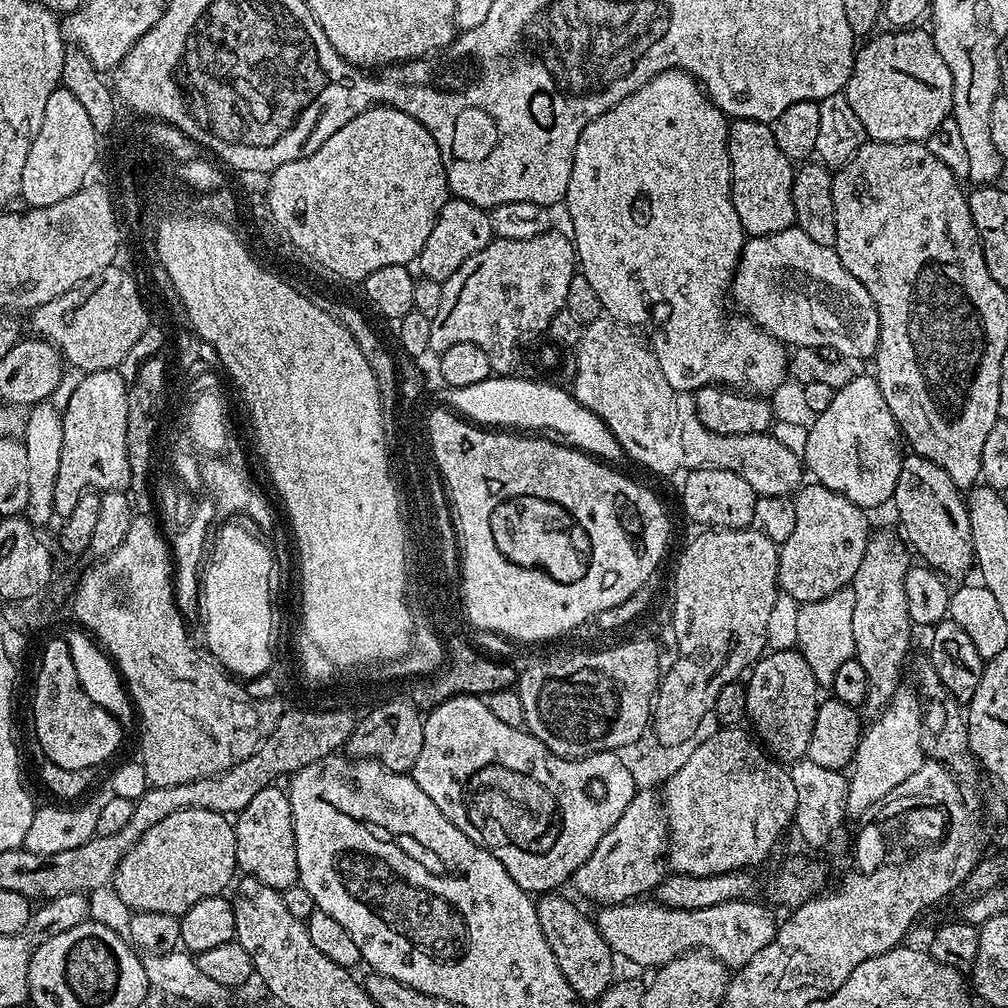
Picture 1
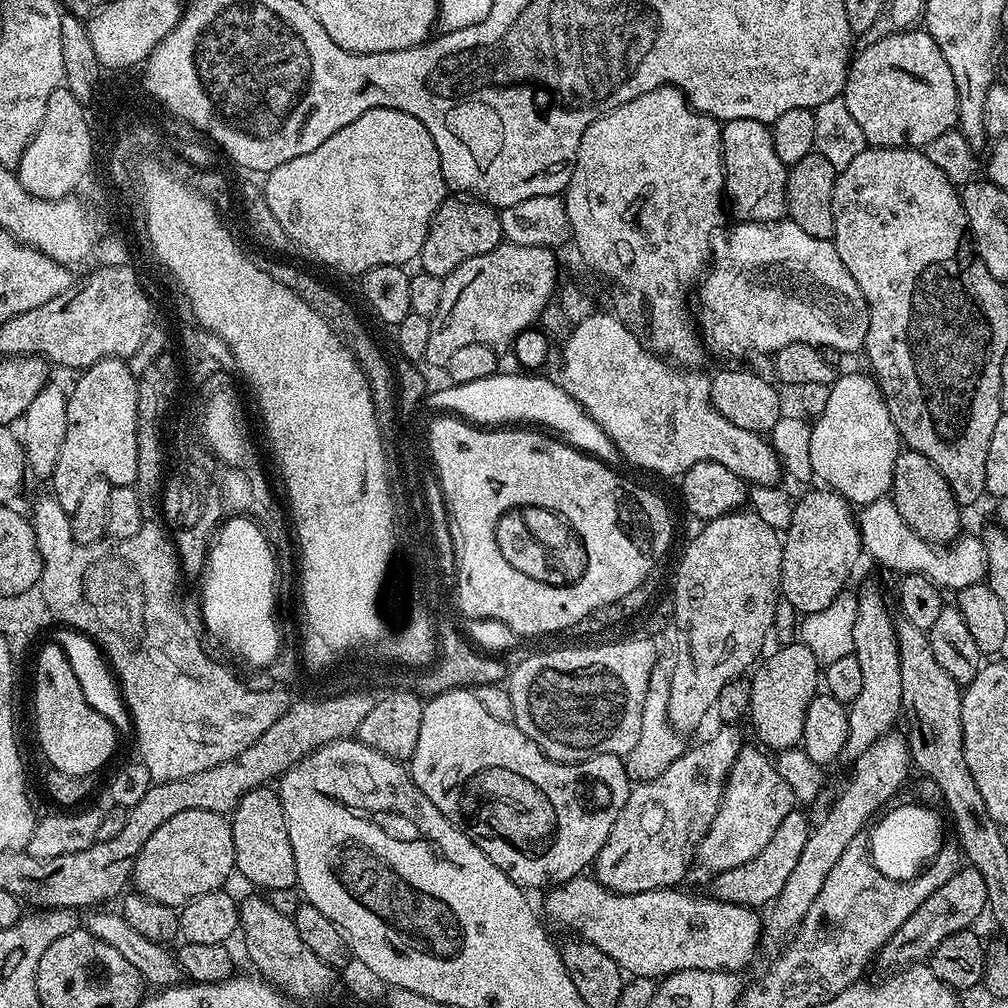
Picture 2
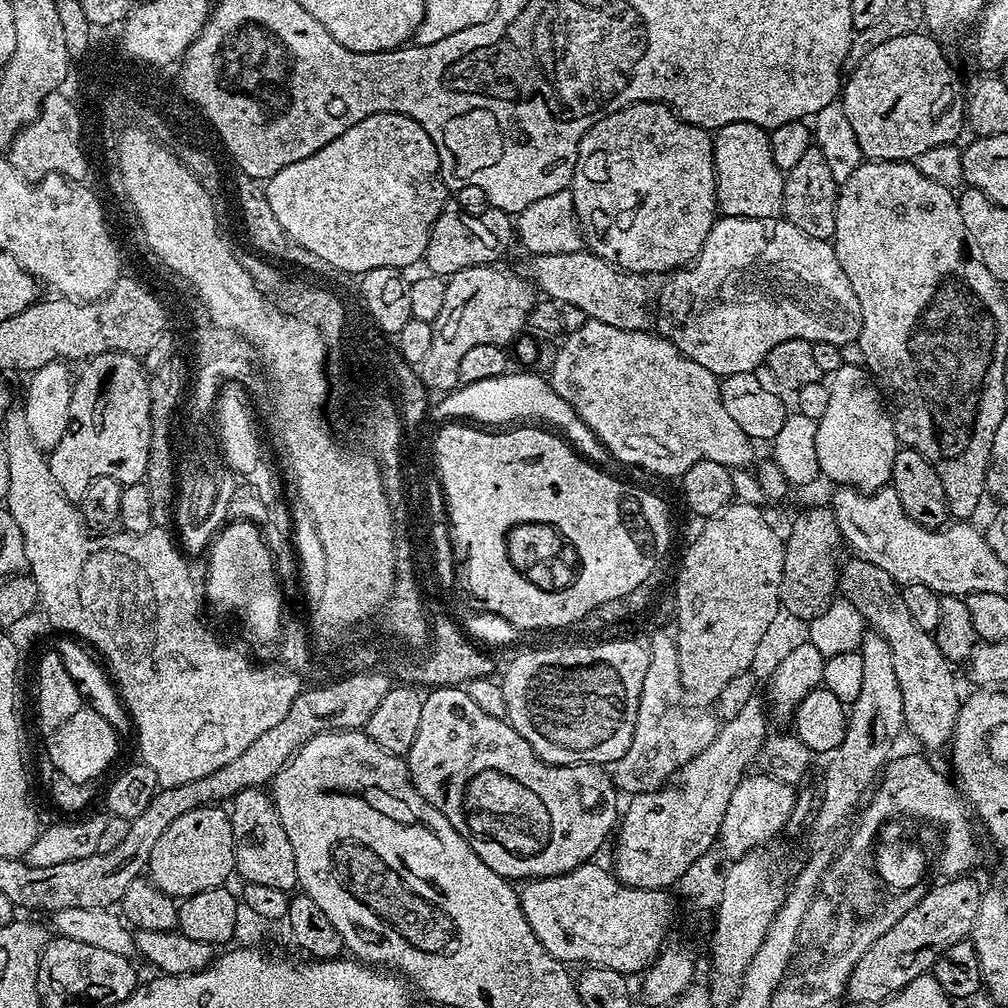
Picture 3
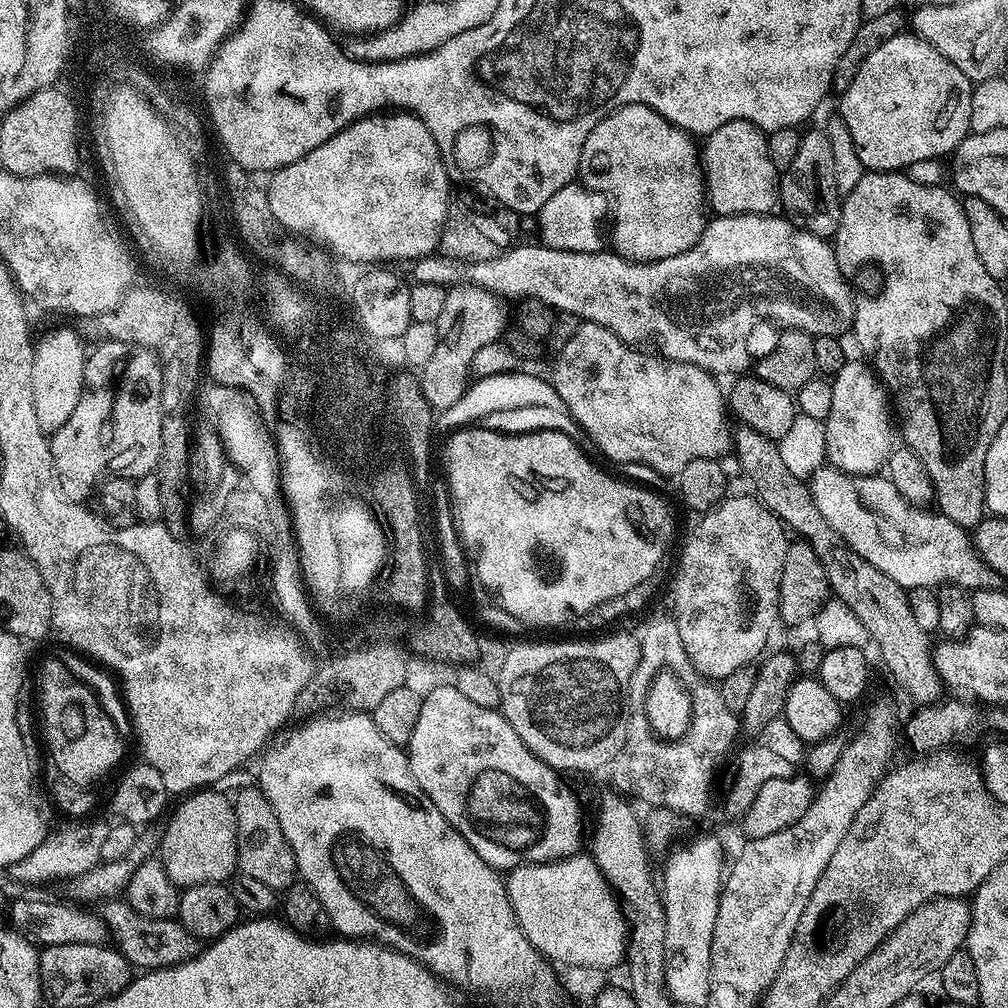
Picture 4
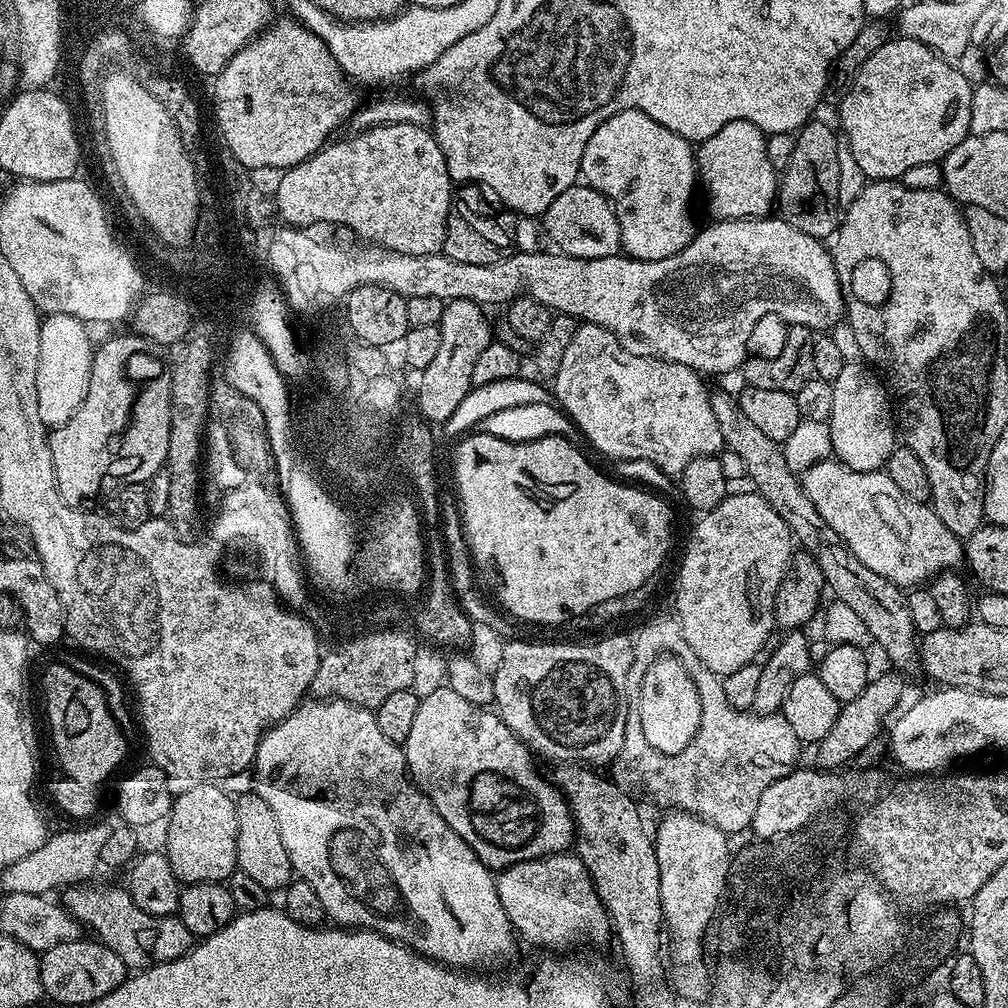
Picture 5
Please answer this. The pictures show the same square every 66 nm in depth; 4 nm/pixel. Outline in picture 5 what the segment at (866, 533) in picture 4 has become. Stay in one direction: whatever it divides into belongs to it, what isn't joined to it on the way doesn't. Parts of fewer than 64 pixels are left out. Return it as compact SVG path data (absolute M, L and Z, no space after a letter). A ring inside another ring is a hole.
M829 458L807 468L802 479L810 502L814 502L814 510L826 518L826 526L830 526L830 530L842 538L858 562L870 566L870 570L882 574L882 578L901 586L920 586L931 581L939 572L959 569L959 564L965 563L965 541L955 536L927 503L902 494L902 490L894 486L894 478L890 478L887 471L856 472L839 460Z

